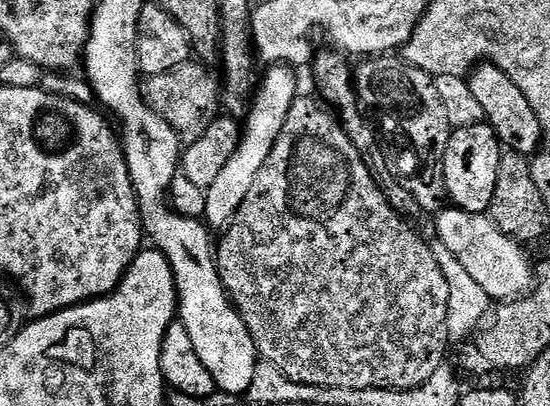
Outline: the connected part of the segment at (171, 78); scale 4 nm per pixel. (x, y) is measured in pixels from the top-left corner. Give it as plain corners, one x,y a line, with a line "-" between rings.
192,59
186,61
181,67
173,67
173,71
165,71
165,75
146,78
142,86
143,98
147,100
147,105
173,131
178,135
180,142
184,146
193,144
209,127
215,122
216,117
221,113
221,85
210,73
206,64

